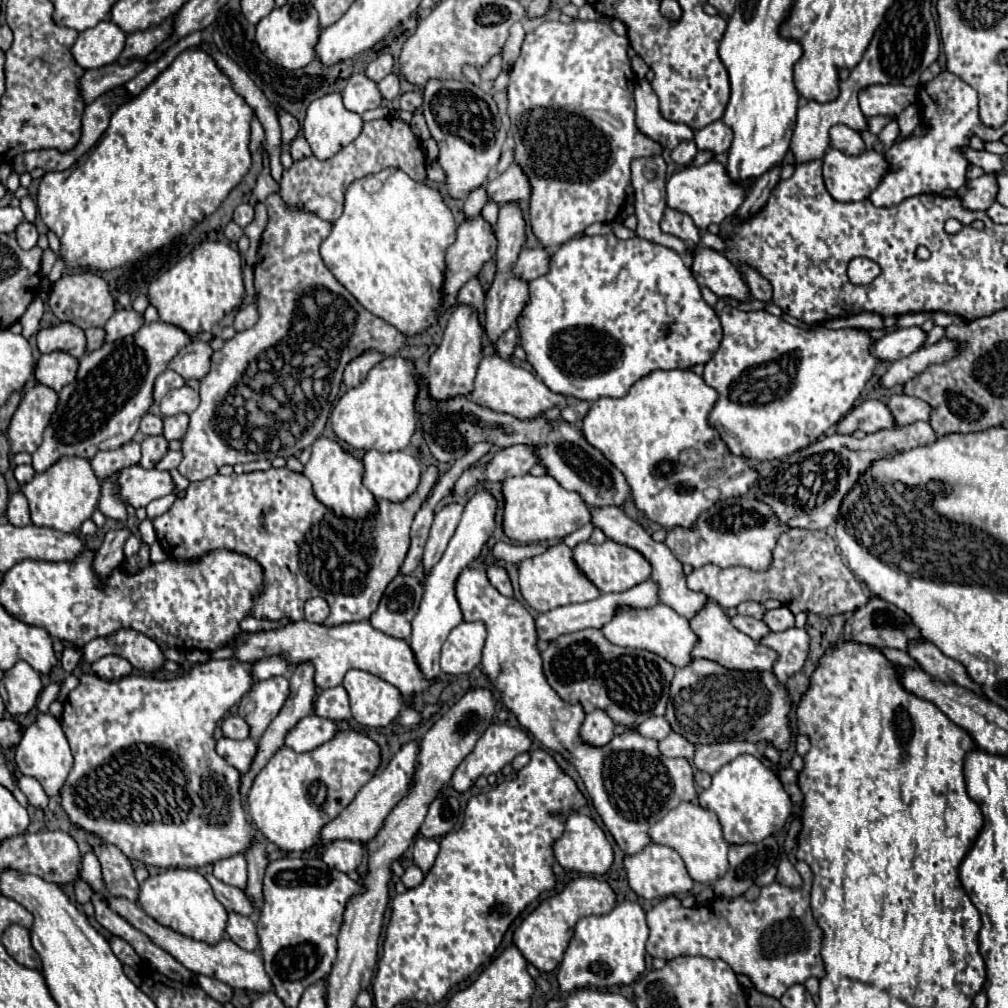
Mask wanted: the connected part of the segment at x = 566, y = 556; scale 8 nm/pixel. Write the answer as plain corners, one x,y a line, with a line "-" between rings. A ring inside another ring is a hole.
565,543
553,545
543,555
537,555
533,559
525,559
519,563
519,585
525,601
539,613
551,611
561,605
569,603
583,603
589,599
599,597
599,589
581,573
573,559
573,549

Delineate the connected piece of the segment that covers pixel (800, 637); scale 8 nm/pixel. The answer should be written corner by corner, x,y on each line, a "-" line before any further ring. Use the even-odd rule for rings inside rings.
797,627
781,633
771,633
767,635
767,639
761,639
761,643
775,649
779,655
773,667
779,685
783,685
787,677
791,677
803,667
805,657
809,653
809,635
805,629
797,629

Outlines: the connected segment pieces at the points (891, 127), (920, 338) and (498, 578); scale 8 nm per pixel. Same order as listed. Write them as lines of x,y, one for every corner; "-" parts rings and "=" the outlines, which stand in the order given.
891,121
887,127
883,127
883,131
877,135
879,141
883,143
885,149
889,149
897,139
899,139
899,125
895,121
=
905,327
879,339
871,347
871,353
879,359
897,361
915,353
925,341
927,341
927,331
923,331
921,327
=
491,565
491,567
487,569
487,577
489,577
491,585
493,585
499,593
503,593
503,595
507,595
507,597
511,597
511,595
513,595
511,581
509,581
507,571
505,571
503,567
499,567
499,565

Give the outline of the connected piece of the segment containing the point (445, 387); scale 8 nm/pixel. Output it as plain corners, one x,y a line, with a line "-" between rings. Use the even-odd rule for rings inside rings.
457,305
443,333
443,341
437,351
431,355
429,371
425,379
429,383
431,397
449,399
455,395
469,395
473,391
473,379
477,375
477,365
481,361
483,349
483,327
479,321
479,313
471,305

